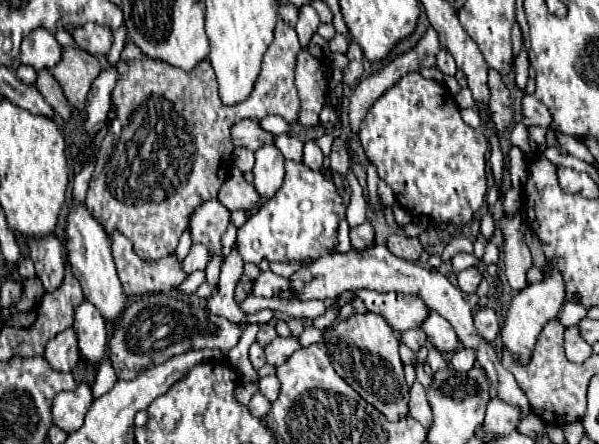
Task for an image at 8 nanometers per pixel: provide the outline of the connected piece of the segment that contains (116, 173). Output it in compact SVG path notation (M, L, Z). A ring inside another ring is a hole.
M278 20L274 30L274 40L268 46L262 72L258 82L254 84L254 94L246 102L238 106L222 106L218 98L218 84L214 78L214 70L208 60L200 62L192 72L184 72L174 68L162 60L152 60L140 52L140 48L126 38L120 62L116 64L116 86L112 92L114 102L114 120L108 126L108 138L104 136L98 152L96 152L96 168L90 180L90 188L86 194L86 206L94 210L98 222L102 222L104 230L110 234L112 230L120 230L132 244L138 256L146 260L158 260L170 252L174 252L182 232L188 228L192 212L218 196L222 182L228 178L232 168L232 144L230 144L230 126L244 118L256 116L282 116L292 126L298 118L298 92L294 88L294 66L296 56L300 52L300 42L296 30ZM190 138L194 142L196 152L190 152Z

